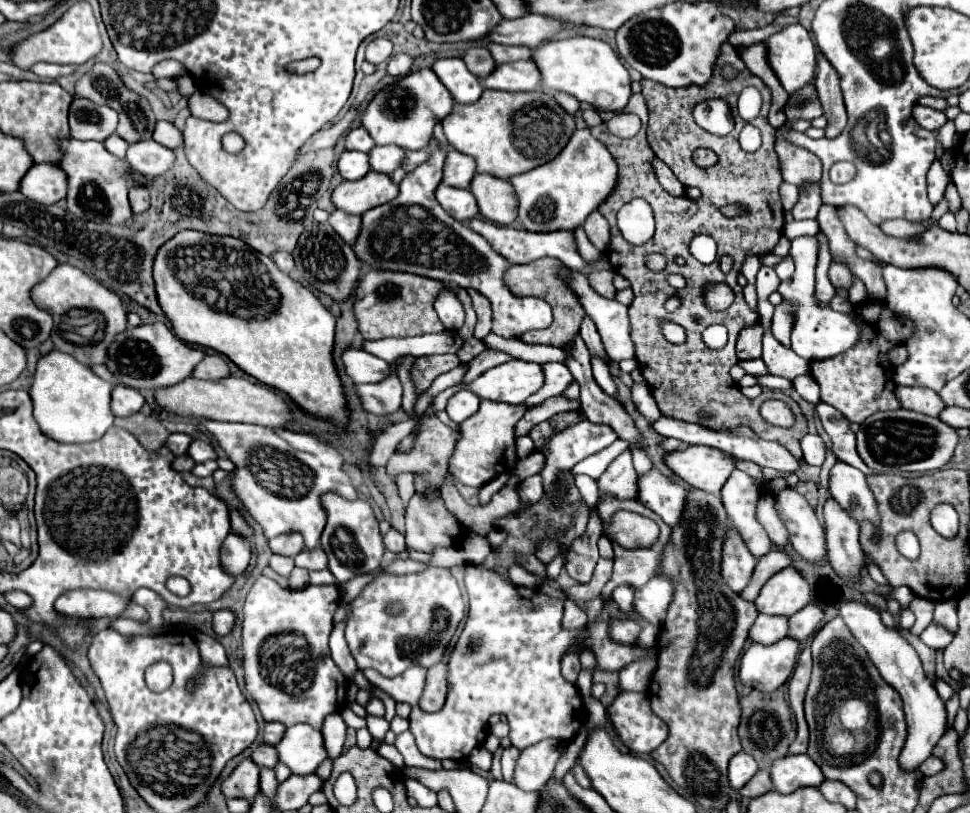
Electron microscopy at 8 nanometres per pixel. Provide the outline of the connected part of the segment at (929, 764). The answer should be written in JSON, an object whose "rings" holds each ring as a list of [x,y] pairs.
{"rings":[[[930,756],[930,758],[926,758],[926,762],[922,762],[922,766],[920,766],[918,770],[920,770],[924,776],[934,776],[934,774],[938,774],[938,770],[942,770],[942,760]]]}

